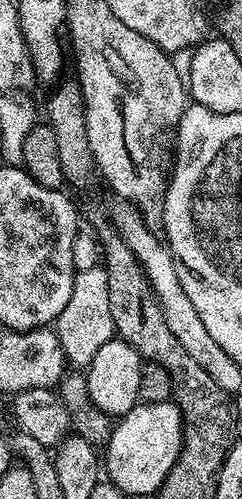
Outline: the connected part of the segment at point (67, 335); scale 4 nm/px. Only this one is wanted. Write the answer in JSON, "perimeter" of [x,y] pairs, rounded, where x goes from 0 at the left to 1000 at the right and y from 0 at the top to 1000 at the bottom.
{"perimeter":[[[426,531],[318,539],[306,561],[306,585],[289,585],[289,603],[231,637],[223,659],[264,699],[269,719],[302,735],[355,737],[388,721],[405,697],[438,689],[479,669],[479,651],[455,633],[455,577]]]}

